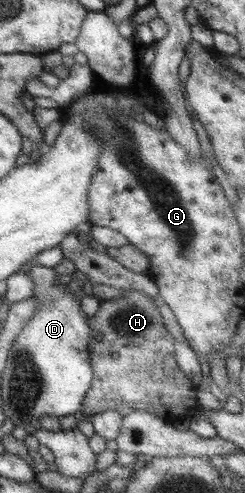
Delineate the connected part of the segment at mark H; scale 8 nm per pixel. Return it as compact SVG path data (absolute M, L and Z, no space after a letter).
M127 288L117 299L101 300L99 310L89 317L92 331L89 344L93 380L81 404L81 414L93 416L107 410L115 410L125 416L134 411L147 411L151 415L165 417L172 422L192 419L195 412L201 408L196 399L197 387L178 367L174 338L166 329L164 319L153 302L154 299L149 295L139 294L139 291Z

